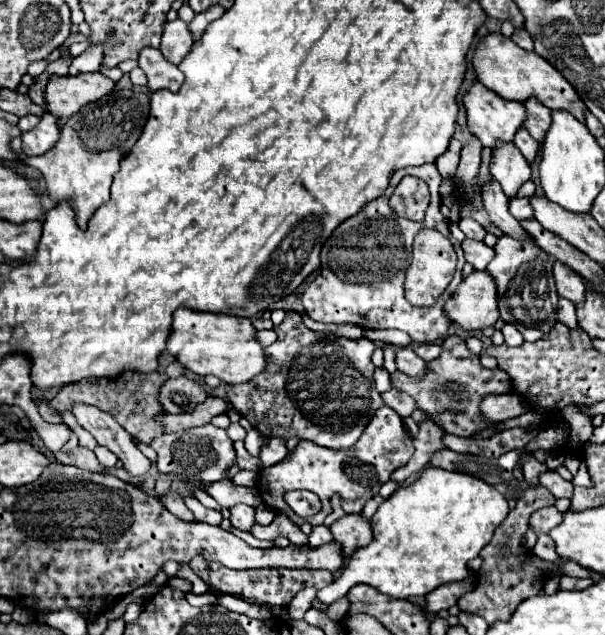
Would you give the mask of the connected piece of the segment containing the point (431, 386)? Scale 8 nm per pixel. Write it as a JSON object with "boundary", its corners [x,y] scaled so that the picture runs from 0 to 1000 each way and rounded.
{"boundary":[[[744,528],[731,537],[731,556],[724,565],[707,572],[707,587],[698,597],[681,597],[664,587],[651,587],[648,609],[684,625],[691,644],[704,647],[737,682],[777,688],[780,682],[807,672],[793,650],[793,628],[803,619],[840,619],[843,594],[830,581],[803,581],[793,575],[793,562],[783,559],[764,531]]]}

